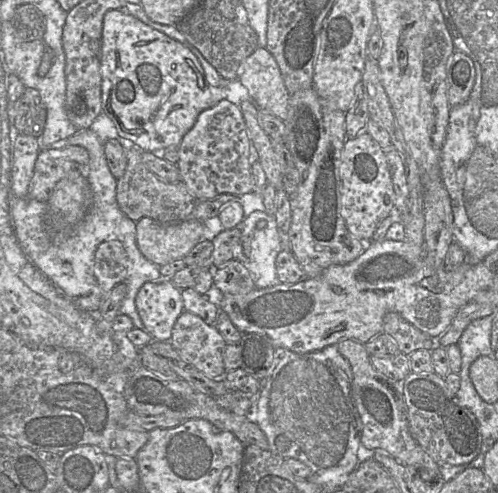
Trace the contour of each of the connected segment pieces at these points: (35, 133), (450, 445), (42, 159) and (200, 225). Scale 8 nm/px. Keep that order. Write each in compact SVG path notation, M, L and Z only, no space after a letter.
M24 89L15 102L14 127L19 134L38 138L42 135L47 119L46 107L37 89Z
M410 372L403 381L404 401L411 436L439 465L462 465L473 461L482 448L482 436L476 416L459 404L444 378L435 372Z
M67 147L40 150L28 186L28 197L47 202L56 184L77 168L76 163L69 158Z
M144 217L136 222L136 241L141 254L157 266L170 263L184 257L203 239L204 222L188 219L175 224L161 224Z

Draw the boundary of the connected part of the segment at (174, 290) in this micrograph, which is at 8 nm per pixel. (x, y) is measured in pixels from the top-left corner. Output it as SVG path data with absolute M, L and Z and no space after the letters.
M160 276L138 291L135 305L147 333L160 342L169 342L173 326L184 311L181 290L170 278Z

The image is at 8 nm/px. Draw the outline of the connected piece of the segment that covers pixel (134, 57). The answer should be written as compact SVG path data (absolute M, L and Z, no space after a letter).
M122 9L108 10L104 15L100 70L102 111L113 121L121 138L129 139L144 152L179 146L199 114L215 105L211 86L190 50Z

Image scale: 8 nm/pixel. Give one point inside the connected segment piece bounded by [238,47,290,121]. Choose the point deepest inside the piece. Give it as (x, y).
(259, 73)

